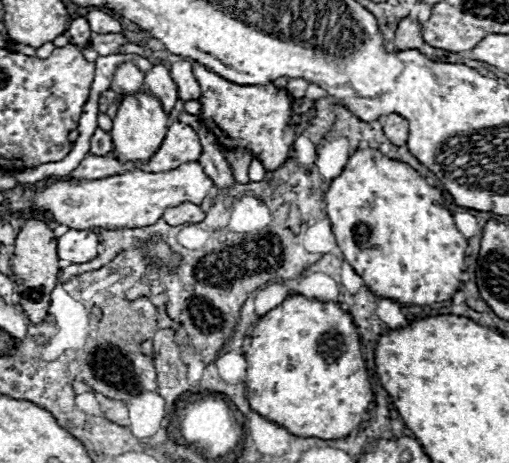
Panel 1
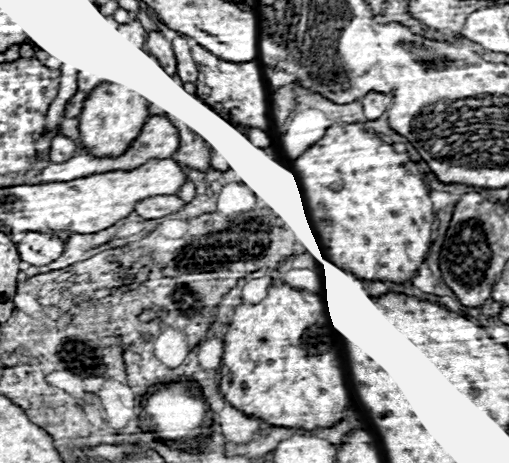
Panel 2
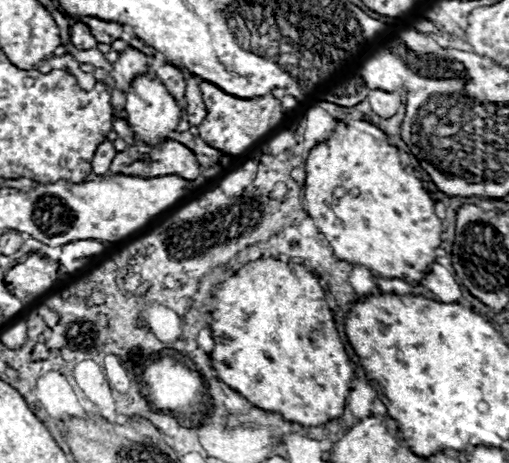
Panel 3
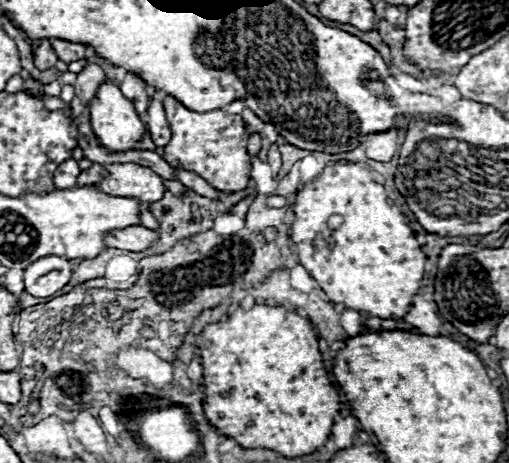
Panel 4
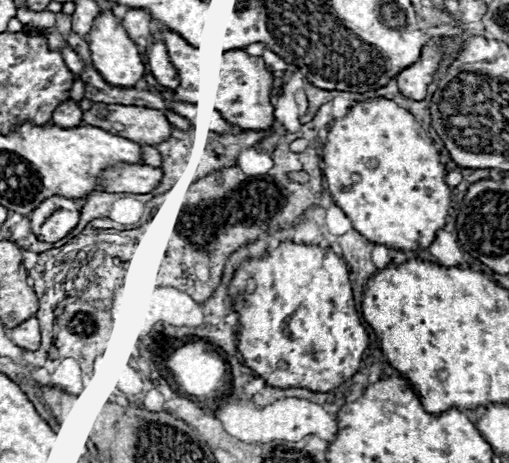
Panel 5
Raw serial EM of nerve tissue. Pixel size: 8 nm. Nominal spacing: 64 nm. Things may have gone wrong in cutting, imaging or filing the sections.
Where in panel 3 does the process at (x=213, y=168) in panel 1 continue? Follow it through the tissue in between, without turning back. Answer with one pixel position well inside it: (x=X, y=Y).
(x=208, y=156)

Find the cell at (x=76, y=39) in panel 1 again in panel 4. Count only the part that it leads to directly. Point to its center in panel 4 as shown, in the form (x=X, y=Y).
(x=45, y=59)

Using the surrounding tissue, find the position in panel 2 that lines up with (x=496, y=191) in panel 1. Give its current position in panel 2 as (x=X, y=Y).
(x=482, y=164)

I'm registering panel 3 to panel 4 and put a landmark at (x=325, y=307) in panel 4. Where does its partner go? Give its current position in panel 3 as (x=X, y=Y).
(x=328, y=256)

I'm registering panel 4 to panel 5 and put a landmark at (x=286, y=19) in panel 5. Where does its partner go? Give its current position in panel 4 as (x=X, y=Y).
(x=262, y=76)

